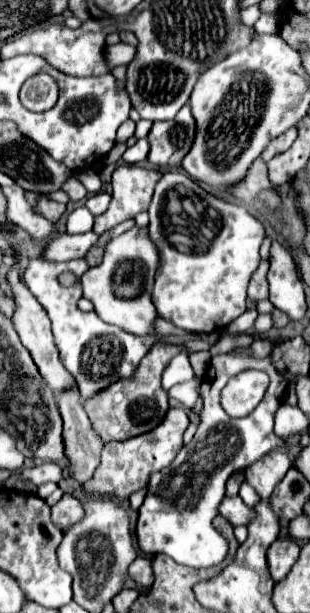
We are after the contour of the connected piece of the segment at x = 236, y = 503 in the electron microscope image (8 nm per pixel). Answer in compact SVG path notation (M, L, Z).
M240 496L224 498L220 504L220 514L234 526L248 526L252 522L252 508L248 508Z

